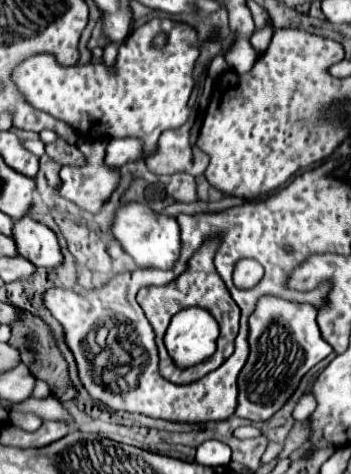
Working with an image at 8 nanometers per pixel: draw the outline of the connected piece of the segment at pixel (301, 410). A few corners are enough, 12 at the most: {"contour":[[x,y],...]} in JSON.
{"contour":[[307,393],[299,399],[295,421],[311,417],[317,407],[315,395]]}

